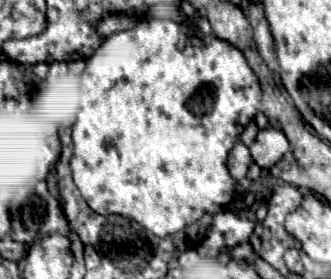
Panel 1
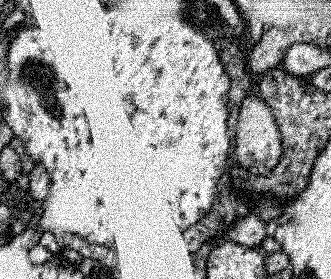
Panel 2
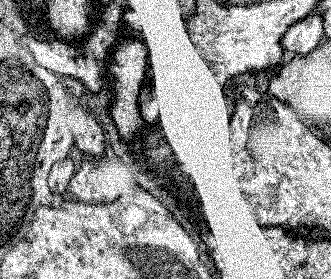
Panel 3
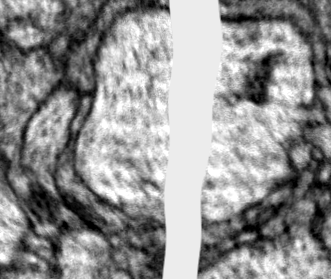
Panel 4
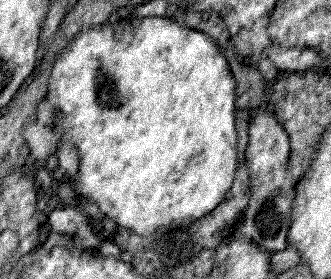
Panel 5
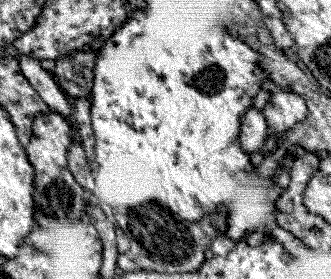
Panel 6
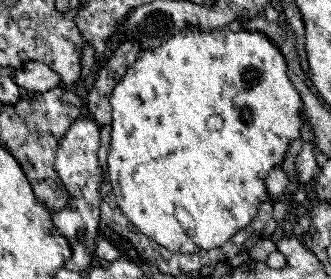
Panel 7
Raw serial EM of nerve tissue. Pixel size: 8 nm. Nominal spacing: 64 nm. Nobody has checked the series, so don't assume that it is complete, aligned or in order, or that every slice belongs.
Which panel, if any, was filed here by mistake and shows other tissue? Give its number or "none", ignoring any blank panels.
3

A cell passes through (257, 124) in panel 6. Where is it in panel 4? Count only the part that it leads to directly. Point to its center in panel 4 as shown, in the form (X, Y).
(301, 155)

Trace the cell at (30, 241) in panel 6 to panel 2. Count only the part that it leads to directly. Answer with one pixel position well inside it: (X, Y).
(275, 263)

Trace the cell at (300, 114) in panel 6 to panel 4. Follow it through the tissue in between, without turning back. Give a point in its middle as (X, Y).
(326, 142)

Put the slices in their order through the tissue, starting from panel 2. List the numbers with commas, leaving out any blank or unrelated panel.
2, 7, 4, 5, 1, 6

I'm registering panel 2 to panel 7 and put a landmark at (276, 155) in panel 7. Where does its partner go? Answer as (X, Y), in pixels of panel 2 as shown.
(39, 148)

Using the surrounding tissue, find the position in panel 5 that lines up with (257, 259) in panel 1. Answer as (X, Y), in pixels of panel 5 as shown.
(42, 247)

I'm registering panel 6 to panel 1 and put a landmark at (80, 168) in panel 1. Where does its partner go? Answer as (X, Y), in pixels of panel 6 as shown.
(104, 153)

